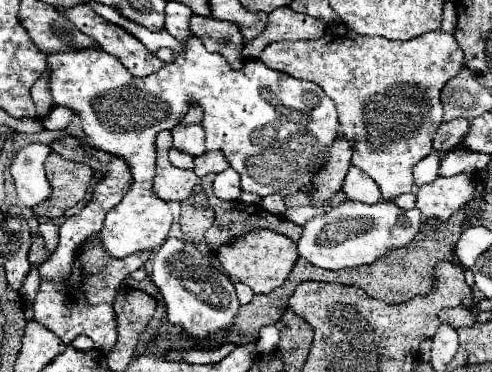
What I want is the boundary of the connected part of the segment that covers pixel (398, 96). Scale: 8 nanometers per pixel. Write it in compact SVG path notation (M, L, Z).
M335 22L329 24L325 34L317 40L269 44L261 52L261 60L273 70L285 72L293 78L311 80L325 90L325 94L337 106L341 124L339 132L351 142L353 164L379 184L383 200L391 200L403 192L411 192L415 164L433 150L433 134L443 122L443 106L439 94L443 84L461 70L463 50L459 48L453 34L447 34L443 30L427 32L407 42L393 42L387 38L355 34L343 22Z

